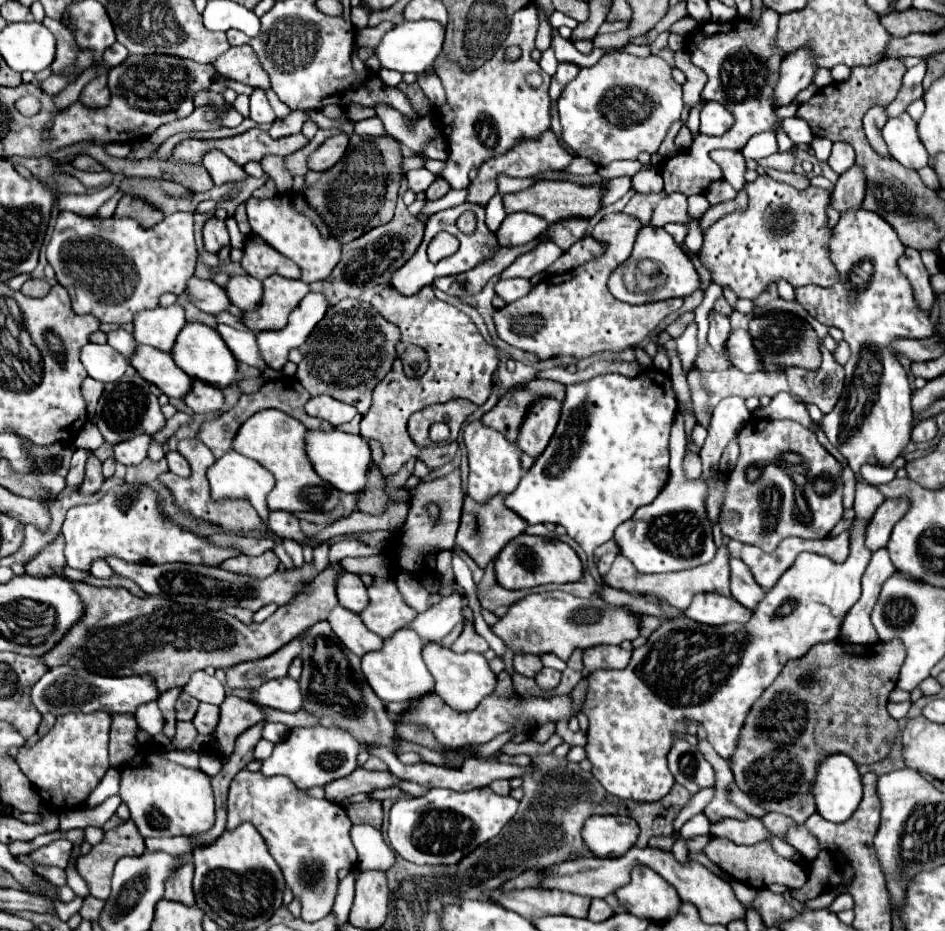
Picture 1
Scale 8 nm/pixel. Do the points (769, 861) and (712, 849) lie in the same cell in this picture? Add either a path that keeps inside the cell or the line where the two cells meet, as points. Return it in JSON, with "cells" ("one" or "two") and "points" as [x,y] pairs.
{"cells":"one","points":[[739,860]]}

